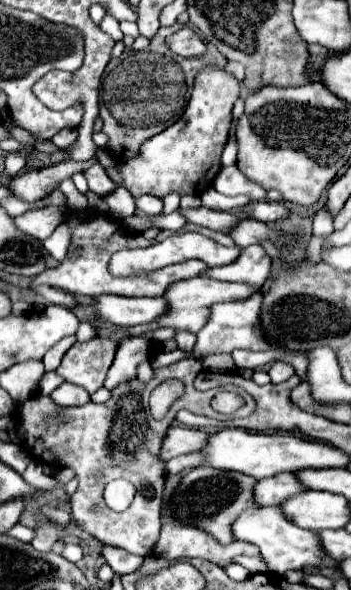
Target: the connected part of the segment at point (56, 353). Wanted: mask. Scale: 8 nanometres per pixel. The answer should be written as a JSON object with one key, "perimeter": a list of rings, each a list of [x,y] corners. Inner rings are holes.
{"perimeter":[[[69,335],[69,337],[63,337],[57,345],[53,345],[47,353],[45,353],[45,357],[43,357],[43,363],[45,363],[45,371],[55,371],[57,367],[59,367],[59,363],[61,363],[61,357],[67,353],[67,349],[71,347],[71,345],[75,345],[77,343],[77,339],[75,339],[75,335]]]}

